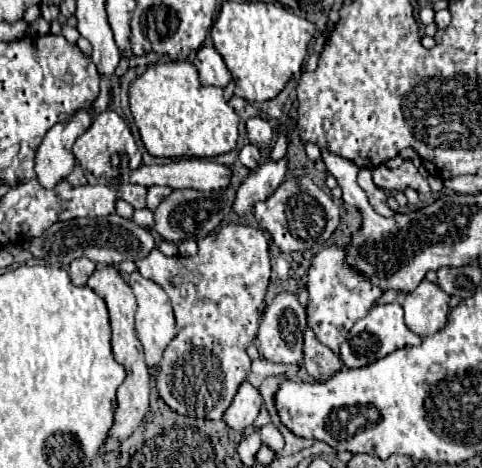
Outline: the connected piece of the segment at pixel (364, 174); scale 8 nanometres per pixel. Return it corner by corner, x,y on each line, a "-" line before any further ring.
361,169
359,171
359,179
357,179
357,183
361,185
361,189
367,193
367,199
369,199
369,203
371,203
371,207
379,213
379,215
383,215
383,217
391,217
395,211
391,211
389,207
387,207
387,193
383,191
383,189
379,189
375,183
373,183
373,179
371,179
371,171
369,169

